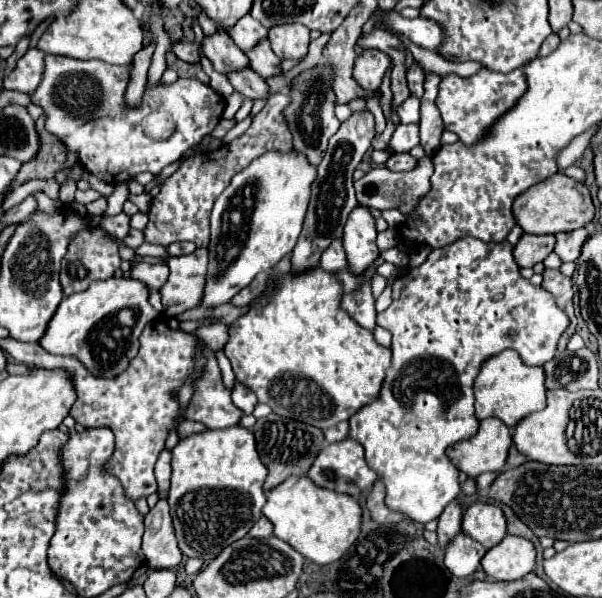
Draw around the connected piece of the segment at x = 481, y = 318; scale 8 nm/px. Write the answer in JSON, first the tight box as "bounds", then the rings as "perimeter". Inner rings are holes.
{"bounds":[350,238,568,524],"perimeter":[[[462,238],[446,248],[436,248],[426,262],[410,268],[392,286],[392,304],[378,314],[378,326],[392,334],[392,364],[374,404],[366,404],[350,418],[350,438],[366,450],[366,462],[386,484],[386,504],[426,524],[436,520],[448,502],[460,494],[460,470],[446,456],[446,448],[474,436],[478,418],[474,416],[474,378],[482,364],[498,352],[512,348],[528,366],[546,364],[554,352],[560,334],[568,326],[568,316],[556,306],[554,296],[536,288],[520,276],[512,256],[512,244],[482,244],[482,240]]]}

